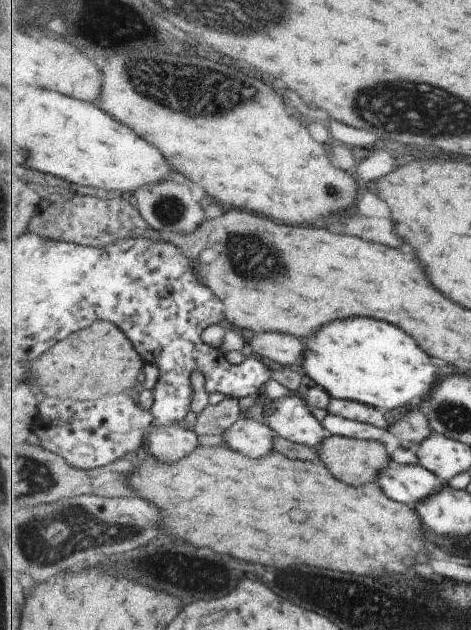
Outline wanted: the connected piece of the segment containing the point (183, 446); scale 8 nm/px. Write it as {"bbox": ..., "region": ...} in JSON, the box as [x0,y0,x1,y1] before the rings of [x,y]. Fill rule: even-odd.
{"bbox":[145,424,200,464],"region":[[[152,424],[145,448],[150,454],[157,456],[157,460],[173,464],[200,446],[197,435],[193,430],[187,430],[177,424],[171,426]]]}

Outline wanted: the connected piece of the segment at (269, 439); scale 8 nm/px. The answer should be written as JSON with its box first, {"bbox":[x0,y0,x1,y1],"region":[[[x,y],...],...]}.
{"bbox":[222,416,278,458],"region":[[[240,416],[239,420],[222,435],[223,440],[233,450],[253,458],[261,458],[275,451],[278,434],[265,422],[254,417]]]}

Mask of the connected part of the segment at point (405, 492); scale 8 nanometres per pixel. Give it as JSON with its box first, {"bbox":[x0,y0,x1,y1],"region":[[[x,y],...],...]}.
{"bbox":[376,461,445,509],"region":[[[394,461],[389,462],[389,466],[383,472],[379,472],[376,483],[383,488],[387,496],[409,504],[414,509],[419,500],[435,496],[445,488],[441,478],[423,466]]]}

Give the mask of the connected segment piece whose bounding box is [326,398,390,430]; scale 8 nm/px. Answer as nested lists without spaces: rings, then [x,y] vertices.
[[[332,398],[331,404],[326,410],[331,414],[335,414],[335,416],[344,416],[384,430],[388,430],[390,426],[390,422],[383,416],[384,410],[359,401]]]

